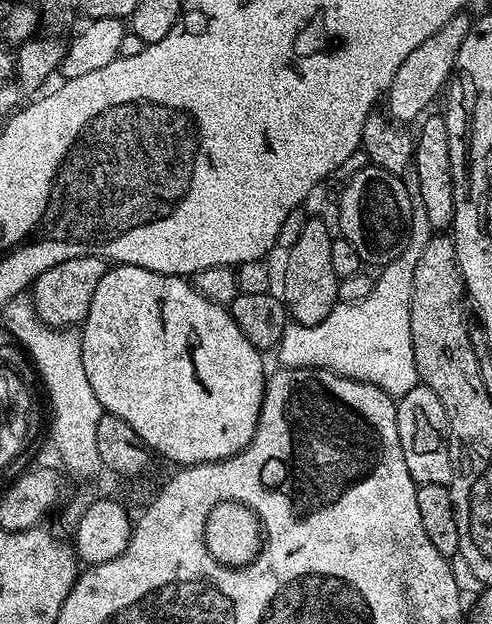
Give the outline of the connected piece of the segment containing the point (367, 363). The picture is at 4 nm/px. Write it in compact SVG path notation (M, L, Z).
M416 203L411 209L411 242L396 260L392 260L380 271L383 273L380 274L379 281L372 286L371 293L356 304L346 304L346 302L336 304L325 319L313 326L288 323L282 338L279 339L277 355L280 361L278 363L284 368L324 368L350 380L369 382L385 390L392 398L409 394L409 390L413 390L413 386L420 383L411 337L413 270L417 270L417 258L421 258L432 235L433 229L429 226L429 214L425 214L425 206Z

